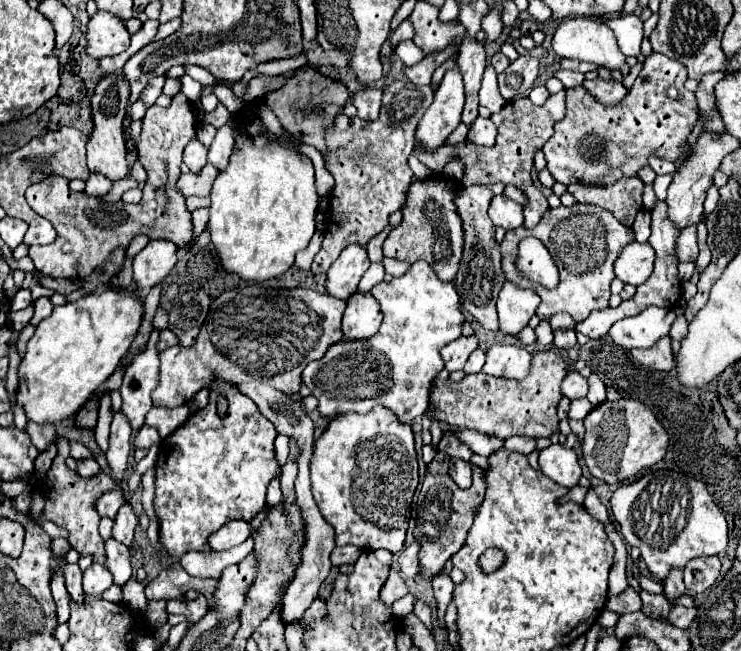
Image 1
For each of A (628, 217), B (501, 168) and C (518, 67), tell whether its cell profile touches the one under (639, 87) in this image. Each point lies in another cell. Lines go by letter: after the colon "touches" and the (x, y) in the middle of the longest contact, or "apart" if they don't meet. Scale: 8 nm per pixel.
A: touches (600, 185)
B: touches (557, 121)
C: apart

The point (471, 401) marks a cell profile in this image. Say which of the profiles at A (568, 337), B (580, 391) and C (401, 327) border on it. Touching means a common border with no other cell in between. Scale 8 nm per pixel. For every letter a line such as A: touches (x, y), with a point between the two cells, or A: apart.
A: touches (556, 349)
B: touches (561, 382)
C: touches (429, 395)

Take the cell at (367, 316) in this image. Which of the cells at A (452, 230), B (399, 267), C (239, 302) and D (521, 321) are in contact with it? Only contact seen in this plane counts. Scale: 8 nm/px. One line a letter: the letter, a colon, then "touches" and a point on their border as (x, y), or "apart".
A: apart
B: apart
C: touches (341, 319)
D: apart

